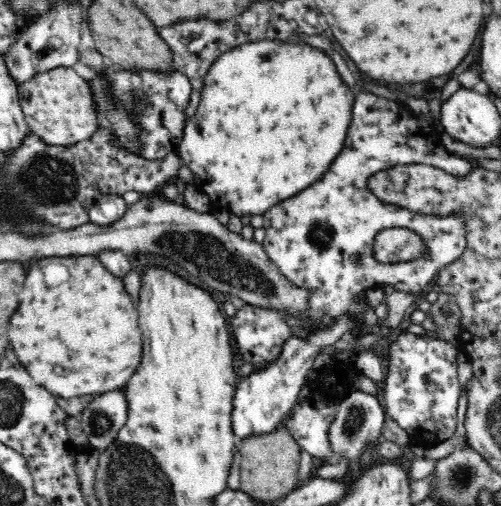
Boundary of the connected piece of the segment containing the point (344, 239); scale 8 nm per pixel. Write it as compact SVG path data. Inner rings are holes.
M359 93L352 107L352 122L343 149L328 167L328 171L323 173L319 181L309 185L309 189L303 189L294 197L273 205L273 208L263 215L265 239L261 245L265 252L293 285L309 290L308 302L311 312L307 315L307 325L309 322L322 319L322 322L316 325L316 328L321 328L331 325L331 321L344 314L363 316L367 305L353 302L353 299L357 299L357 295L363 295L368 289L391 285L395 289L417 294L434 282L437 271L443 265L451 264L463 254L466 247L463 217L440 219L433 215L415 214L409 209L405 210L401 206L379 200L369 190L368 181L375 173L395 166L423 164L443 169L453 176L465 176L465 173L469 173L469 169L473 169L475 163L469 158L449 152L436 138L436 134L437 130L432 124L412 114L412 110L408 111L398 101L383 99L373 93ZM389 228L411 229L423 237L427 246L423 259L394 264L377 261L374 256L375 237L383 229Z

